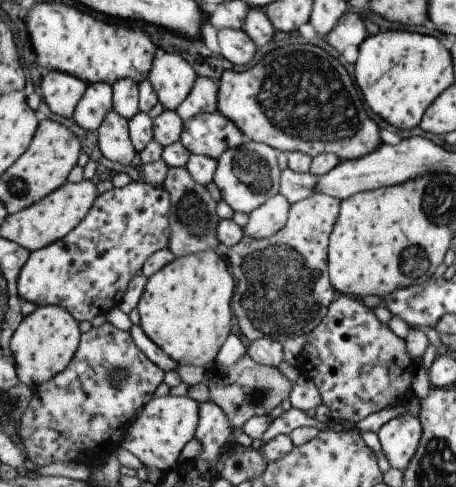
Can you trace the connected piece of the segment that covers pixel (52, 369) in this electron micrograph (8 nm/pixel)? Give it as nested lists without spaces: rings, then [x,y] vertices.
[[[57,305],[36,307],[33,312],[24,316],[8,340],[18,382],[23,382],[33,390],[38,384],[59,374],[72,359],[80,333],[78,322]]]

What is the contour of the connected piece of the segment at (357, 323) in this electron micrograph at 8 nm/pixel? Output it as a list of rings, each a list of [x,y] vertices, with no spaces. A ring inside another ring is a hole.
[[[341,295],[328,304],[325,316],[310,330],[302,350],[313,354],[313,360],[305,362],[311,366],[307,374],[313,376],[312,382],[319,390],[321,403],[330,410],[330,418],[349,420],[355,424],[369,413],[398,404],[398,399],[404,402],[411,395],[410,384],[417,364],[409,356],[406,347],[405,340],[395,336],[386,324],[379,322],[370,308],[353,297]]]

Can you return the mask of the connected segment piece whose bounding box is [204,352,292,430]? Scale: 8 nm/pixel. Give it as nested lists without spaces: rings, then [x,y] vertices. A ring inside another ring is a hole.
[[[245,352],[231,366],[212,365],[204,372],[208,390],[207,400],[216,404],[230,424],[231,430],[239,428],[248,418],[267,416],[283,398],[287,398],[292,382],[285,378],[277,367],[260,365]]]

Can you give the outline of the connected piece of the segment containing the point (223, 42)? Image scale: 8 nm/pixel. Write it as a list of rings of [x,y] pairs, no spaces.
[[[223,27],[216,30],[216,37],[221,56],[231,64],[245,66],[257,52],[257,47],[241,29]]]

